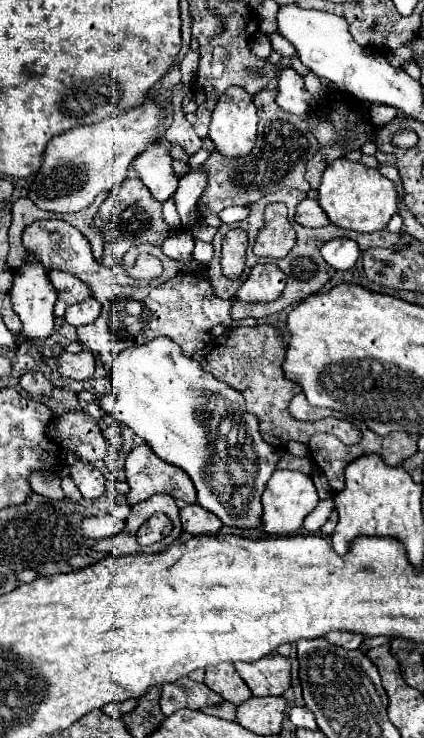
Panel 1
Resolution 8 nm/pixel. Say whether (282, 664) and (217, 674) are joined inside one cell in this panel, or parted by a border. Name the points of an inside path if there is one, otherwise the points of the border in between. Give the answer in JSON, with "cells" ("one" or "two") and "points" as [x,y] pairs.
{"cells":"two","points":[[234,664],[236,671],[240,674],[240,677],[244,679],[246,685],[248,685],[248,687],[250,688],[252,696]]}

